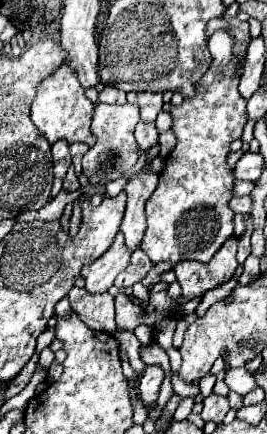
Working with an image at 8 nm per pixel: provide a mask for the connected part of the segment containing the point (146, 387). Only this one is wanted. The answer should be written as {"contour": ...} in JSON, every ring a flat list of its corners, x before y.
{"contour":[[147,366,139,380,139,398,145,406,151,406,159,396,159,386,165,378,165,372,161,366]]}

